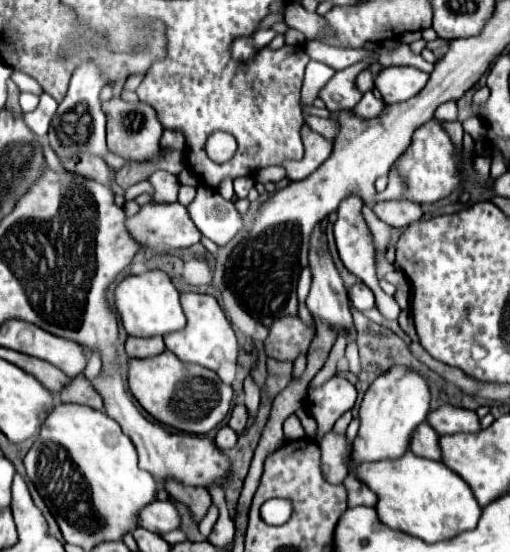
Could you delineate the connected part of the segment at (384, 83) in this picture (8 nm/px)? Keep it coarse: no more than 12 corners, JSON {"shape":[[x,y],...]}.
{"shape":[[385,67],[375,77],[387,105],[415,97],[429,75]]}

